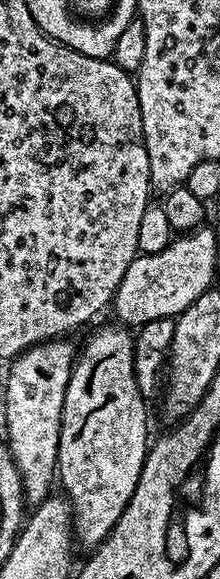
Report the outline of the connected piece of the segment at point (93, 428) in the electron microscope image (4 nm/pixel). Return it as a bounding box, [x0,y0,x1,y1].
[57,327,151,550]

